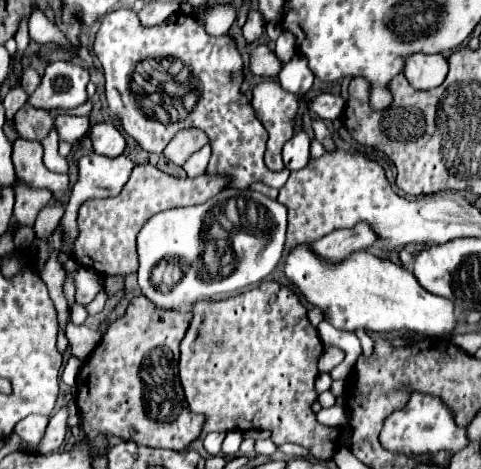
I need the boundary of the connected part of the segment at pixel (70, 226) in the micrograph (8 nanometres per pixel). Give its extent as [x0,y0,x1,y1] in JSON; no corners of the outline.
[60,154,134,254]

